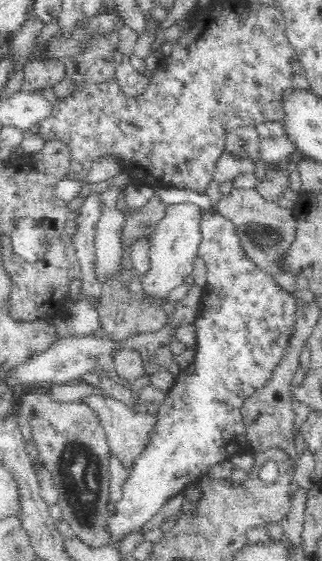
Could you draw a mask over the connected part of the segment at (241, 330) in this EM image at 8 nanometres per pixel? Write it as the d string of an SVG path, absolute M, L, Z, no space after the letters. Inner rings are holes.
M207 211L203 214L203 217L201 217L201 243L199 243L198 247L198 256L202 257L206 263L208 281L202 291L201 306L194 321L196 337L195 356L193 361L175 377L174 386L169 390L163 404L160 405L160 409L156 413L157 422L153 427L153 431L151 431L151 435L149 435L149 443L145 445L145 450L135 459L133 467L129 470L127 481L123 486L122 498L114 505L115 511L108 519L109 532L111 532L115 542L121 541L128 534L143 528L153 515L159 513L159 509L167 503L169 497L181 493L185 486L198 481L200 477L206 476L211 467L228 460L236 454L250 451L249 440L245 435L246 428L242 423L242 404L257 391L264 389L268 385L274 369L277 369L281 358L290 345L293 334L296 333L298 299L289 288L281 285L279 280L267 274L267 272L263 271L248 258L245 251L241 248L241 239L237 236L235 225L230 220L213 211Z

